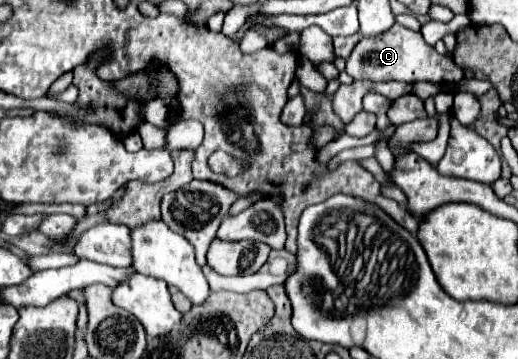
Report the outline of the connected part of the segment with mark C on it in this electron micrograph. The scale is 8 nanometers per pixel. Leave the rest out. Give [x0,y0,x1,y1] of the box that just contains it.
[345,23,463,85]

